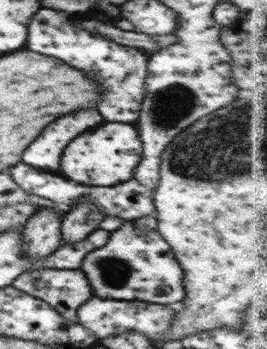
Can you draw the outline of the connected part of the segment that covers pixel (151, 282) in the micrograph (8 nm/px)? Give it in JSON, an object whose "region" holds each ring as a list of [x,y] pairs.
{"region":[[[142,217],[126,221],[119,229],[110,233],[106,245],[86,254],[82,269],[92,285],[93,295],[102,299],[120,301],[143,301],[176,306],[185,298],[182,287],[182,269],[174,259],[170,245],[160,237],[156,219]]]}

